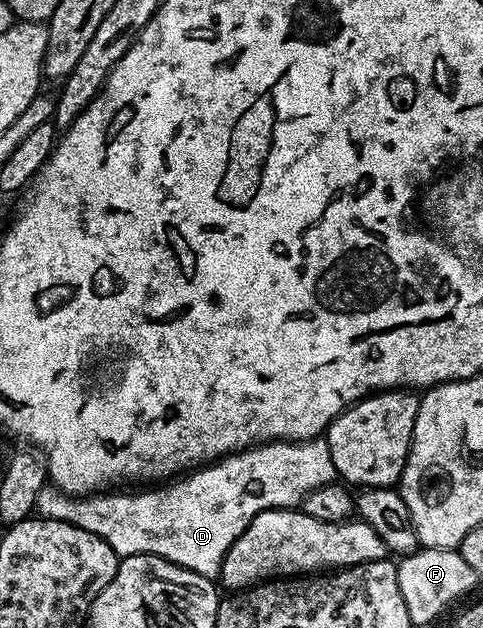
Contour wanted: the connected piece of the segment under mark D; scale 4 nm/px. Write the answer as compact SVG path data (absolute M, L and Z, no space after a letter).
M328 440L311 441L270 441L263 445L254 445L251 449L242 449L240 453L231 453L182 476L170 489L153 487L150 493L137 493L132 497L125 491L101 491L96 495L70 495L56 487L46 487L37 496L36 512L51 521L66 521L83 527L99 535L113 550L118 558L150 553L195 571L199 575L213 579L220 574L221 564L235 539L259 515L268 509L291 509L300 506L305 496L324 485L334 484L337 472L335 463L331 463L331 447Z

